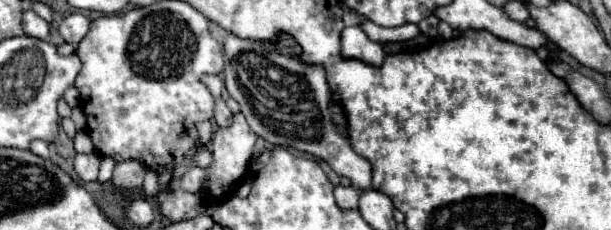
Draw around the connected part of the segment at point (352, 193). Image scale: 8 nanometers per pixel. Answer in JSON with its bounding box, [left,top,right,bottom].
[333,185,359,211]

